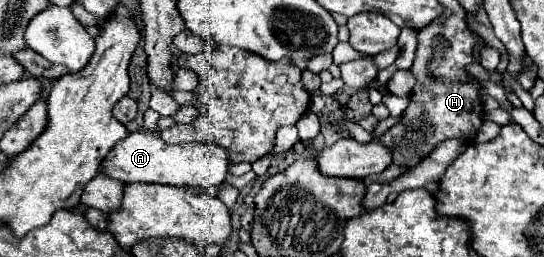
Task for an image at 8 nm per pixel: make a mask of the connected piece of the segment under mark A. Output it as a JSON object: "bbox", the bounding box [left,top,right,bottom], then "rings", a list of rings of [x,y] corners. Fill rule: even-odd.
{"bbox":[104,132,232,188],"rings":[[[132,132],[128,138],[120,140],[104,160],[106,176],[122,180],[126,184],[158,182],[174,186],[204,186],[204,188],[220,186],[230,172],[230,164],[232,164],[230,154],[222,146],[198,144],[198,142],[186,142],[184,146],[166,144],[162,138],[144,132]]]}

